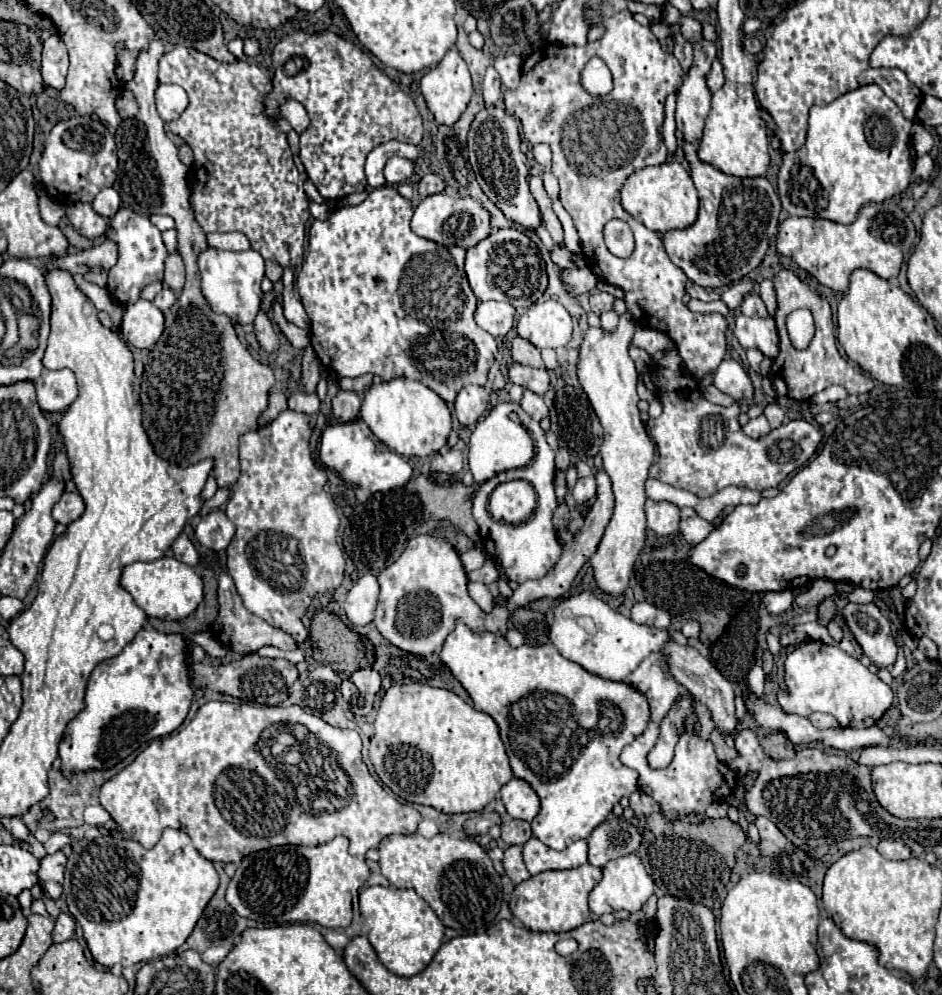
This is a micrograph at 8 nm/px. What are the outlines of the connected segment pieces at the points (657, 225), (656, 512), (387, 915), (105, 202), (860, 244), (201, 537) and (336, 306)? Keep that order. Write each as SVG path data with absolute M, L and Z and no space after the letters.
M666 162L660 166L648 166L634 172L622 188L622 206L624 210L640 220L646 228L654 232L668 232L676 228L688 228L698 218L698 194L694 182L678 162Z
M646 500L646 518L648 528L654 530L658 536L668 536L678 530L680 522L680 508L672 502L654 502Z
M370 886L359 893L359 913L353 917L347 929L341 929L350 940L366 936L376 950L380 962L396 976L414 976L422 972L434 954L438 952L444 938L444 924L438 920L434 910L414 890L398 890L384 886Z
M104 188L102 192L98 192L98 196L94 198L92 202L92 208L104 216L104 218L112 218L118 208L120 208L120 198L118 198L118 192L114 188Z
M886 202L866 204L852 224L790 216L780 222L776 248L780 254L792 258L802 270L812 274L820 284L828 286L834 292L846 292L848 278L856 268L872 270L884 280L896 278L914 240L916 228L908 214L896 202Z
M212 510L200 518L194 532L202 546L210 550L224 550L234 538L234 524L222 510Z
M384 184L380 188L374 188L362 204L334 210L330 214L330 218L324 220L324 222L314 220L312 226L310 226L310 232L308 232L308 254L304 258L304 264L302 264L300 276L296 280L296 286L298 286L298 292L300 292L302 304L306 308L306 314L310 318L310 344L312 344L316 356L320 358L320 362L326 368L334 370L342 378L344 376L356 378L356 376L362 376L366 372L376 374L382 380L392 380L396 376L406 376L410 380L418 380L424 386L432 388L448 406L452 406L456 394L464 388L464 384L478 384L478 386L486 384L486 374L488 374L490 364L494 362L494 354L498 352L498 346L496 346L496 340L490 334L486 334L486 330L482 330L474 322L474 306L476 306L478 300L476 300L474 292L470 290L470 286L466 282L466 272L464 272L464 254L466 254L466 250L458 248L458 246L444 248L444 246L438 246L436 242L430 242L426 238L416 236L410 230L412 212L414 212L414 208L412 208L410 200L402 198L396 192L396 188Z

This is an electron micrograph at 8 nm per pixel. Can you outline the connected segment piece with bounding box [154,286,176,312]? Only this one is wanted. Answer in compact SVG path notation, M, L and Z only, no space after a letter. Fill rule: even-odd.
M164 286L164 290L160 292L160 294L156 294L156 298L154 298L154 304L164 312L166 308L170 308L172 304L174 304L174 292L168 288L168 286Z

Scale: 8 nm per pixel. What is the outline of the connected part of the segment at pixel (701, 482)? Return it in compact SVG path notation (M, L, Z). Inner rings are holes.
M636 328L632 344L646 350L652 358L652 370L658 376L658 400L662 414L646 422L648 434L658 450L658 462L650 468L650 478L658 478L674 488L690 490L700 498L708 498L726 486L744 486L756 492L778 486L794 470L802 468L818 450L822 434L806 420L792 420L772 430L760 440L752 440L738 424L740 406L716 406L708 402L700 390L686 388L686 380L694 380L684 372L682 358L672 340L664 332ZM718 438L724 442L718 446Z

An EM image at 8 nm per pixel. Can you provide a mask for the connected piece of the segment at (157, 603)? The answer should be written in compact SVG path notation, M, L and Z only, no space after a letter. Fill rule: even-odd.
M162 556L152 562L134 562L122 570L120 586L130 592L134 602L150 616L162 620L180 620L192 614L198 604L202 602L202 580L200 576L188 566L178 562L176 558Z

